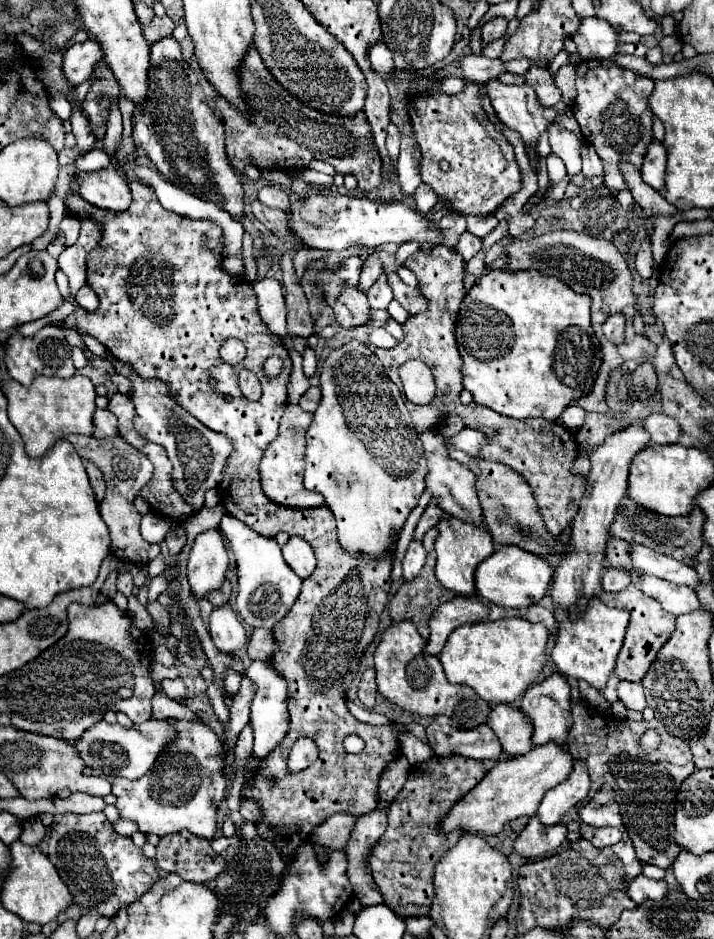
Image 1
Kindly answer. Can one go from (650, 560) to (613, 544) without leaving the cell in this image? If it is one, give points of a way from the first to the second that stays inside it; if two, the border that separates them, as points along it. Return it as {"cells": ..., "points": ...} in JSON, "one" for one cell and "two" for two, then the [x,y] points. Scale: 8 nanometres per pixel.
{"cells":"two","points":[[629,544],[629,556],[632,558],[633,566],[636,566],[637,570],[640,570],[642,573]]}

